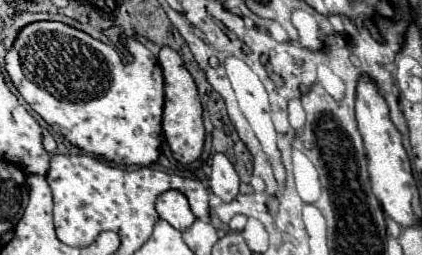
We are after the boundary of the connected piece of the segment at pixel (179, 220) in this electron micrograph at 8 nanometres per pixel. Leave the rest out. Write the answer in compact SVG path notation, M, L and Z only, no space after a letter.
M167 191L161 197L157 197L155 209L163 221L171 223L179 231L185 231L195 221L195 215L189 209L187 197L179 191Z

